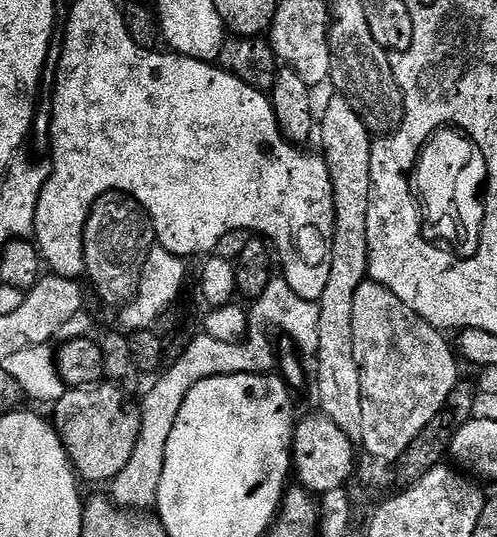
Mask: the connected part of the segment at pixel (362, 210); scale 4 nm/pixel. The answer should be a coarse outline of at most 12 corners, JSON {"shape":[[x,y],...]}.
{"shape":[[344,98],[317,122],[335,205],[319,297],[319,406],[354,442],[353,296],[367,278],[373,135]]}

